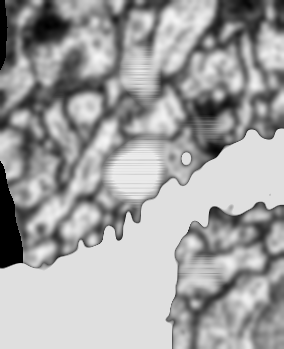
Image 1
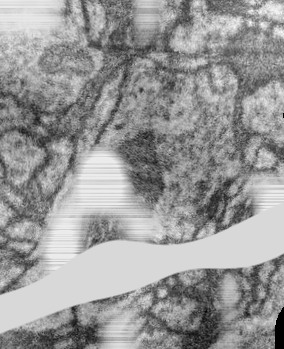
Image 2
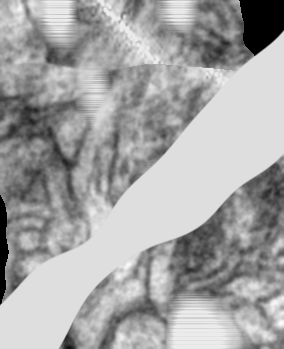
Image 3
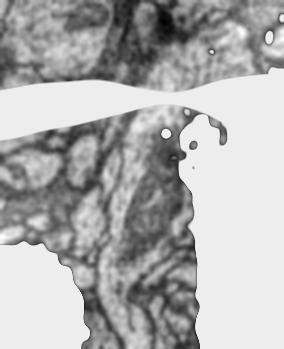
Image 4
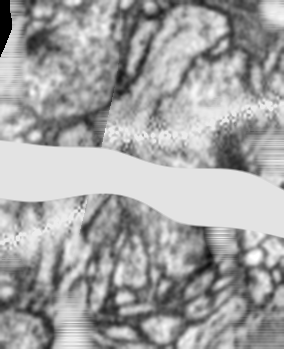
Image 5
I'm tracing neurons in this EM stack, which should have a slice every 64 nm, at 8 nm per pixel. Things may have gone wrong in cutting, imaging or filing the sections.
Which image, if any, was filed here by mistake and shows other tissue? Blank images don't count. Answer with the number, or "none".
none

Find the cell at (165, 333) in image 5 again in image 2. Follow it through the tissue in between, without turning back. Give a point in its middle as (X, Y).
(182, 312)

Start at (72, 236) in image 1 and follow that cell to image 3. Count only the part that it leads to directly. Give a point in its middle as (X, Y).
(97, 210)

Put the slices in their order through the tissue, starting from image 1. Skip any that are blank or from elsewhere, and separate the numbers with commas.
1, 5, 3, 4, 2

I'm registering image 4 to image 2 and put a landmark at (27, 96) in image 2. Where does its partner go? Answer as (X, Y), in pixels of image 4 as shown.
(50, 63)

